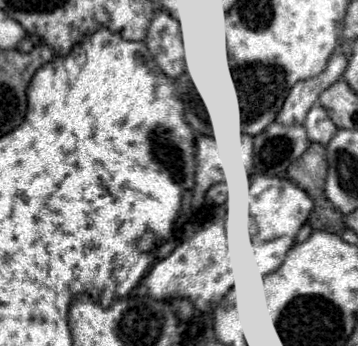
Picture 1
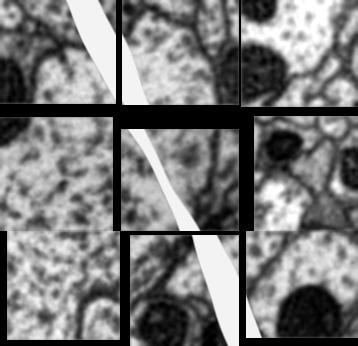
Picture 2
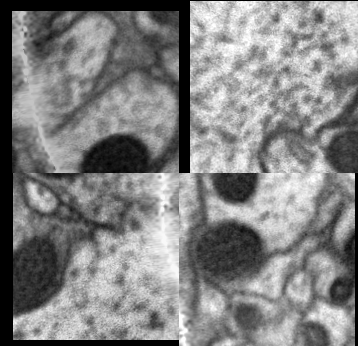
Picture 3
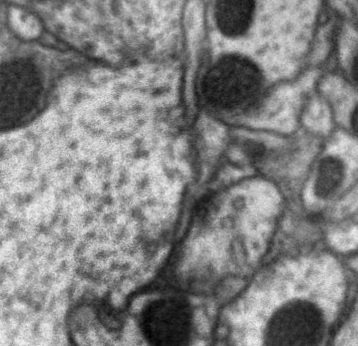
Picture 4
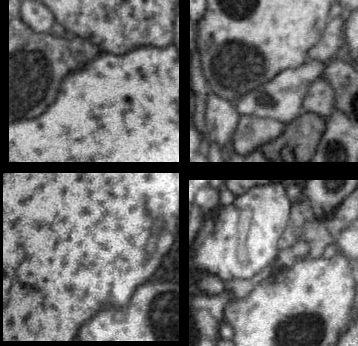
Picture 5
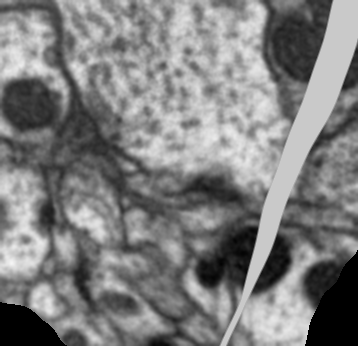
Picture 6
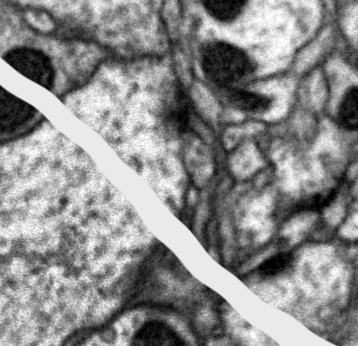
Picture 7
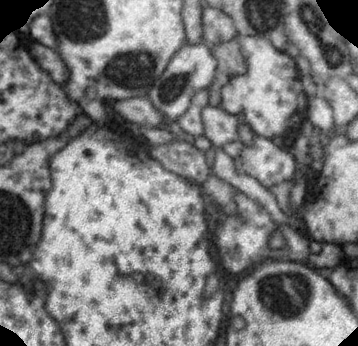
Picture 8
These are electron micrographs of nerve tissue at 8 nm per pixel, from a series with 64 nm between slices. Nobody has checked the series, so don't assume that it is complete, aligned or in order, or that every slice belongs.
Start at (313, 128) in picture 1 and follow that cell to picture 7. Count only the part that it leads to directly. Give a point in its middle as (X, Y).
(313, 95)

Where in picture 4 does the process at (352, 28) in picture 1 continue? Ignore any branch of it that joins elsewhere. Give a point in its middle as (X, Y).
(322, 47)

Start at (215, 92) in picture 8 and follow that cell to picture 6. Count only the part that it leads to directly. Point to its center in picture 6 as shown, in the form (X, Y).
(161, 292)

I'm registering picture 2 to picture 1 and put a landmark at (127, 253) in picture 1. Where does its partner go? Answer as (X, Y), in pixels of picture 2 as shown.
(146, 256)

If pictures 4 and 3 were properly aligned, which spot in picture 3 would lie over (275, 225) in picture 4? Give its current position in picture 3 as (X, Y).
(106, 56)

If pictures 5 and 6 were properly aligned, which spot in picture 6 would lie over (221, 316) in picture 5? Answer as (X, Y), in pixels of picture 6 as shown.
(33, 155)

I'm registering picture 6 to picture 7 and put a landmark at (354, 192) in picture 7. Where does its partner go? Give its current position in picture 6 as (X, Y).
(77, 311)

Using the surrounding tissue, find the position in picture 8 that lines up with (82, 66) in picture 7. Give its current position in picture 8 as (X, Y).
(36, 174)

